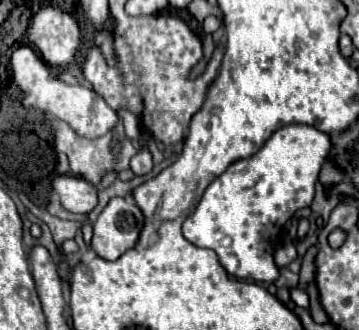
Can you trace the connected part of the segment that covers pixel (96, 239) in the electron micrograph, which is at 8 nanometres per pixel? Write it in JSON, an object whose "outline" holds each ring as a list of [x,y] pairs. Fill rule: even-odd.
{"outline":[[[113,197],[93,225],[91,249],[107,261],[119,259],[137,243],[143,213],[137,205],[129,205],[123,197]]]}

